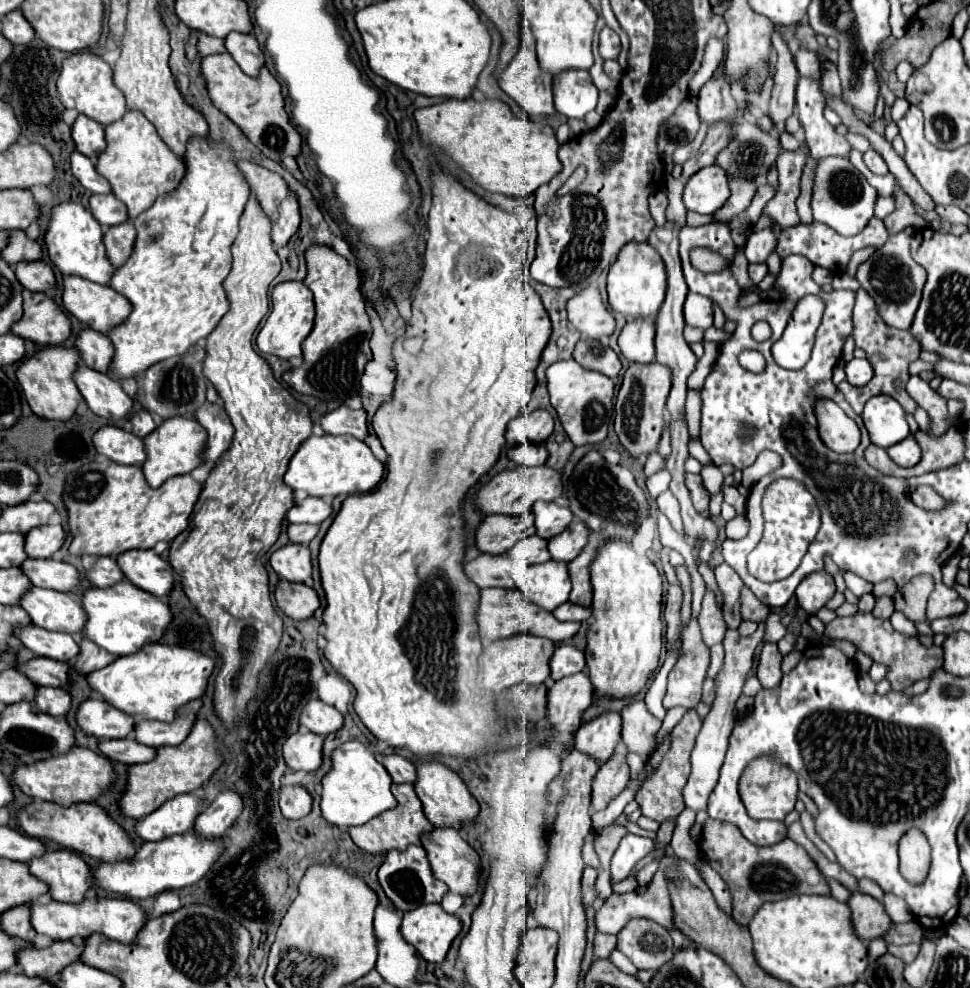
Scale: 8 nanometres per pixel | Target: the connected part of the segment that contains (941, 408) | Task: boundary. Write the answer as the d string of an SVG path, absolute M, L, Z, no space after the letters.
M918 375L910 376L908 384L906 384L906 390L908 390L908 394L918 402L918 406L924 408L924 410L930 414L930 418L932 418L932 434L934 434L934 436L940 436L940 434L946 430L944 420L946 420L946 414L948 414L944 398L940 398L940 396L928 386L928 382L919 378Z

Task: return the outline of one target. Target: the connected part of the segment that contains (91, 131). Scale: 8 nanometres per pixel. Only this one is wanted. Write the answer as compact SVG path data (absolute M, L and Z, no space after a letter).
M82 114L76 118L76 122L72 126L72 138L76 142L78 152L88 156L90 160L96 160L98 154L104 152L104 148L106 148L102 124L98 124L96 120L82 116Z

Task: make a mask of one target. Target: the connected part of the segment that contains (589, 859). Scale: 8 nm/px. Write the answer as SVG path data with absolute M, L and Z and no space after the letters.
M588 834L588 836L586 836L584 848L582 848L582 858L584 858L584 862L586 862L588 866L592 866L592 868L598 868L598 856L596 856L596 852L594 852L592 838L594 838L592 834Z

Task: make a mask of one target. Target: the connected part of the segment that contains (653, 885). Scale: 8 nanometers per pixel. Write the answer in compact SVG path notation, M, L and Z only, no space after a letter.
M664 856L662 858L662 866L656 872L656 876L650 882L650 888L646 894L636 894L636 892L628 892L628 894L612 894L602 908L596 910L594 916L594 924L596 930L602 934L618 934L622 930L622 926L630 920L630 918L650 918L662 926L670 926L672 924L672 908L670 908L670 896L668 896L668 888L666 888L666 878L664 878L664 868L666 866L676 866L676 856Z

